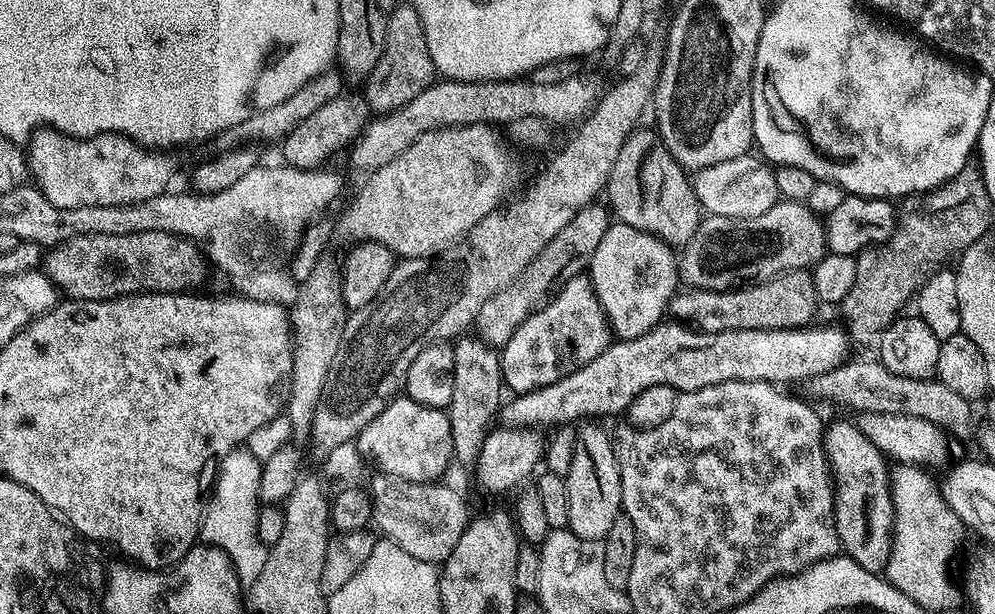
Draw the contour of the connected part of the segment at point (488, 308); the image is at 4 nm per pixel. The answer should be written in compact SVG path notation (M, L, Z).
M593 202L586 205L572 219L570 226L566 226L566 230L558 230L558 234L554 234L542 254L538 254L538 258L534 258L534 262L526 266L524 273L513 284L498 290L498 294L494 294L494 298L490 298L486 306L482 306L474 325L479 339L493 346L503 346L510 342L514 330L518 330L518 326L522 326L522 322L526 322L526 318L535 309L543 308L552 299L555 288L564 288L570 278L581 275L591 265L594 250L598 250L598 242L602 242L602 234L606 234L610 223L609 209L601 204Z

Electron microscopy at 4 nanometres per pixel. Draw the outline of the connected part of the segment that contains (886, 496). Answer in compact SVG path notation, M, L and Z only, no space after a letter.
M836 420L823 431L824 450L834 485L836 529L843 555L866 570L881 573L892 545L892 489L890 468L884 465L886 457L853 421L851 424L848 420Z

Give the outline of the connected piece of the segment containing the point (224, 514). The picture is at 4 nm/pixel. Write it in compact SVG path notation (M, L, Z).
M241 446L220 461L210 499L202 512L199 539L205 544L220 547L230 558L236 577L241 585L250 586L262 566L266 566L268 548L258 536L258 514L260 513L260 469L261 461Z

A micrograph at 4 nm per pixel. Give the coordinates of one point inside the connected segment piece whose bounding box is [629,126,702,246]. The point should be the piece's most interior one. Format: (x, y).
(667, 188)

